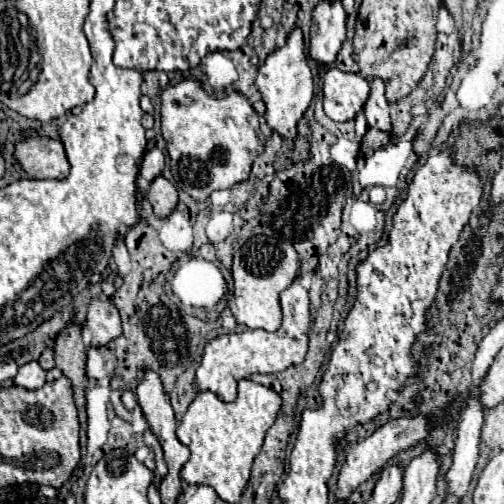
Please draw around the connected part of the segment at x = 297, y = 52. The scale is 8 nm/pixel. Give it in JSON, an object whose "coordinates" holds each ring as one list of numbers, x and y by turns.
{"coordinates":[[295,28,289,34,287,44,283,48,273,50,263,62,263,66,259,66,257,88,263,96,263,102,267,104,267,112,265,112,267,126,273,132,277,132,281,138,295,140,297,122,303,118,313,98,313,78,311,78,311,68,307,64,307,56,303,54,303,32,299,28]]}

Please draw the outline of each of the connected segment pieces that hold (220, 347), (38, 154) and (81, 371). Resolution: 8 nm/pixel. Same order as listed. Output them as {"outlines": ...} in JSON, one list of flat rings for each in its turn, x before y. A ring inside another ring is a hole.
{"outlines":[[[295,280,283,294,283,324,275,332,265,330,247,330,243,334,227,334,211,340,205,346,203,362,195,374,195,386,199,390,215,392,223,402,233,402,237,398,237,382,249,378,251,374,275,374,289,366,297,366,305,360,307,354,307,332,311,326,311,312,309,312,309,294,307,290]],[[27,132,15,146,15,158,31,178,63,180,69,174,69,160,61,140,41,138,35,132]],[[69,324,55,340,55,368,63,372,73,384,75,404,79,408,81,422,81,450,85,452,85,434,87,434,87,414,85,414,85,360,87,348,81,338,81,328]]]}

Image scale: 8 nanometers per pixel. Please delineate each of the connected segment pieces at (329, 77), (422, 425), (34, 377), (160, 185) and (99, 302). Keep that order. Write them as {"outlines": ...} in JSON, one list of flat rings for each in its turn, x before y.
{"outlines":[[[329,68,323,78,323,106,325,114,335,122,353,120,365,106,369,96,369,82,351,72]],[[421,416,399,418,399,420,389,420,385,426,375,430,369,438,361,440,353,448,349,448,345,464,341,466,341,472,339,472,339,478,337,478,337,490,335,490,337,502,347,502,351,492,357,486,361,486,363,482,367,482,373,474,377,474,397,452,415,446,417,442,425,440,425,436,427,436,427,418,421,418]],[[29,362,23,368,19,368,15,376,15,384,27,390,37,390,45,384,45,370,37,362]],[[157,176,153,182,151,182,151,188,147,192,147,200,151,202,155,214,159,218,167,218,175,206,177,206,177,188,163,176]],[[95,298,89,304,87,328,93,334,93,340,91,340,93,346,105,346,109,340,121,336,123,328,121,328,119,310,115,308,115,304,111,300]]]}

